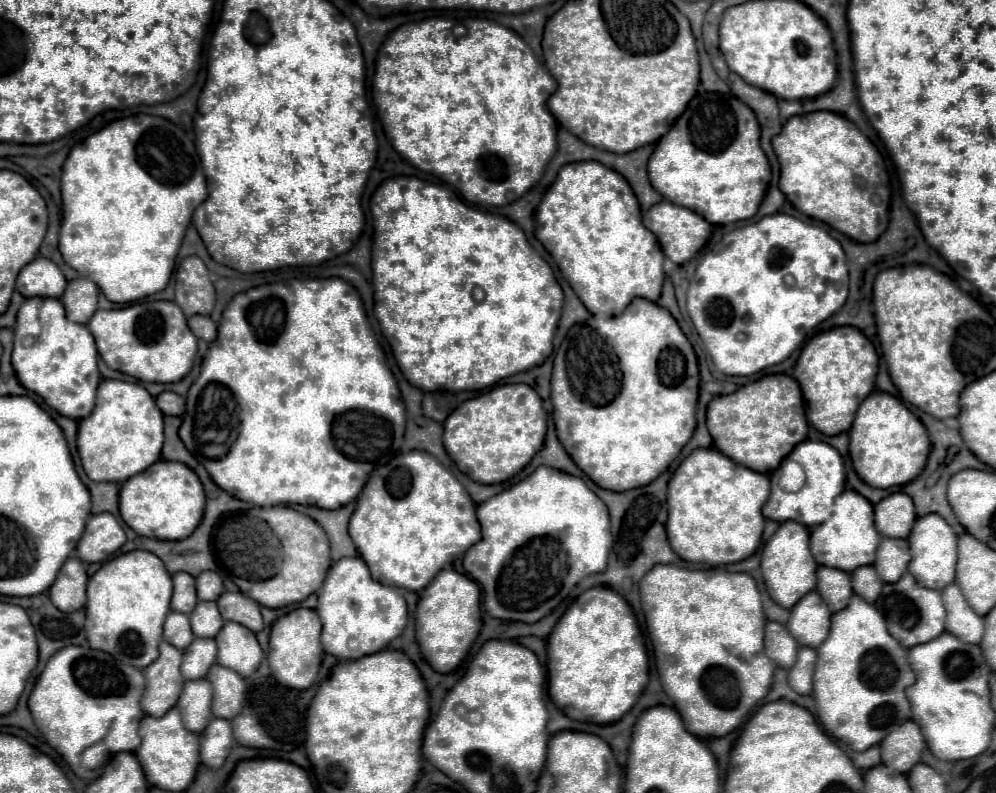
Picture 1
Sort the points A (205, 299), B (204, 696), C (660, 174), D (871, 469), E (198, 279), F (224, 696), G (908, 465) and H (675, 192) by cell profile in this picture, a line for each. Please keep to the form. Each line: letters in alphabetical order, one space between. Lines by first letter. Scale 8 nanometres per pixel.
A E
B
C H
D G
F

